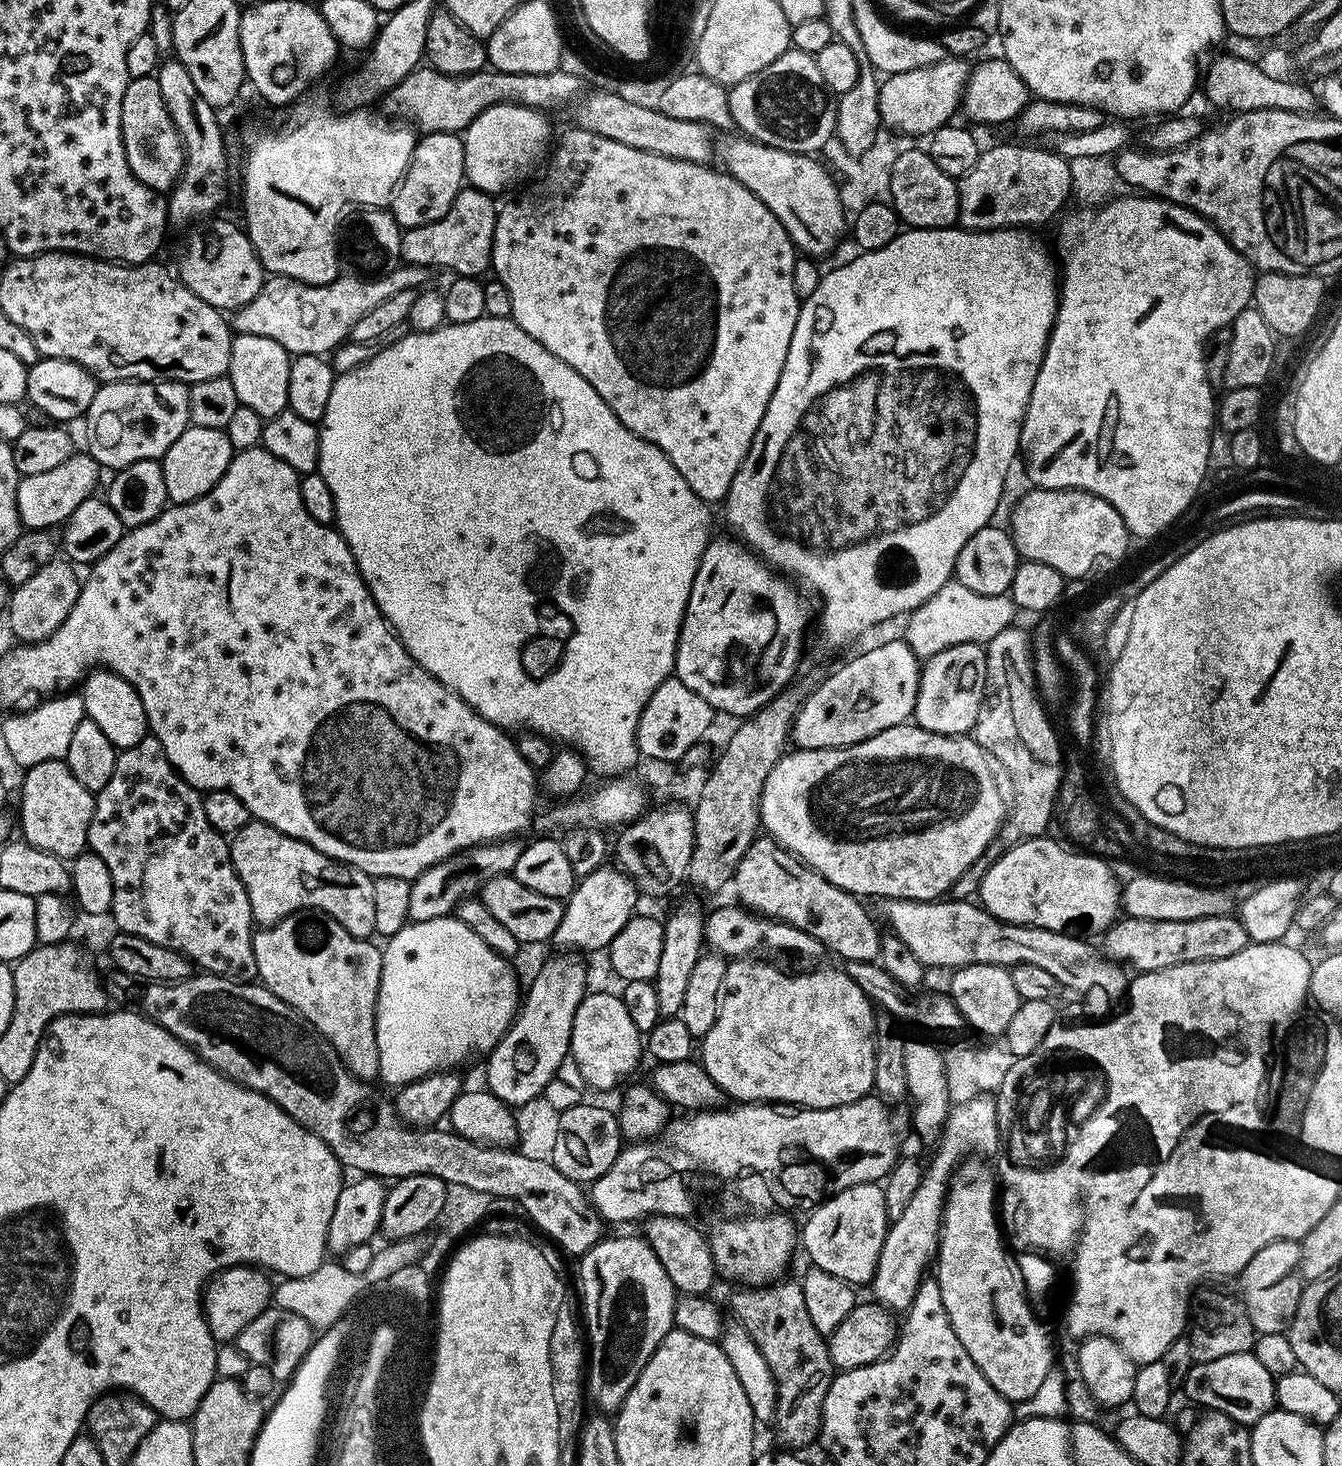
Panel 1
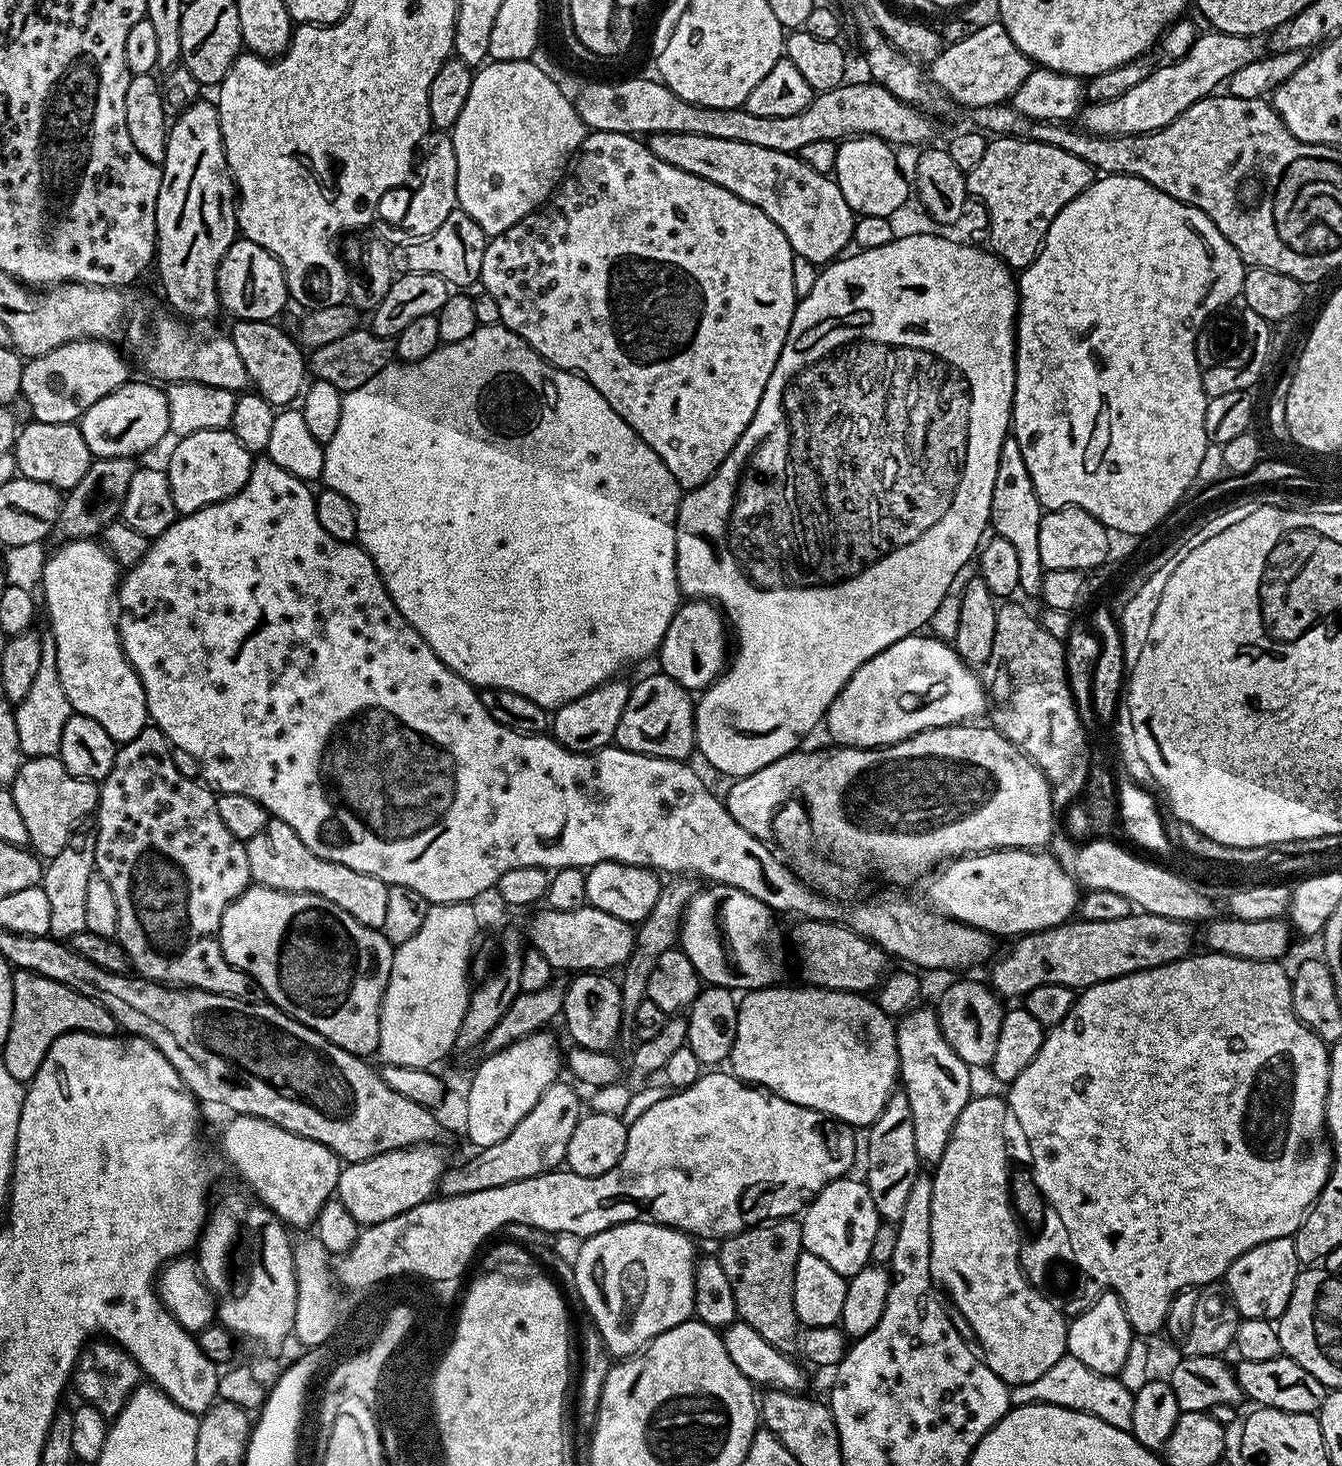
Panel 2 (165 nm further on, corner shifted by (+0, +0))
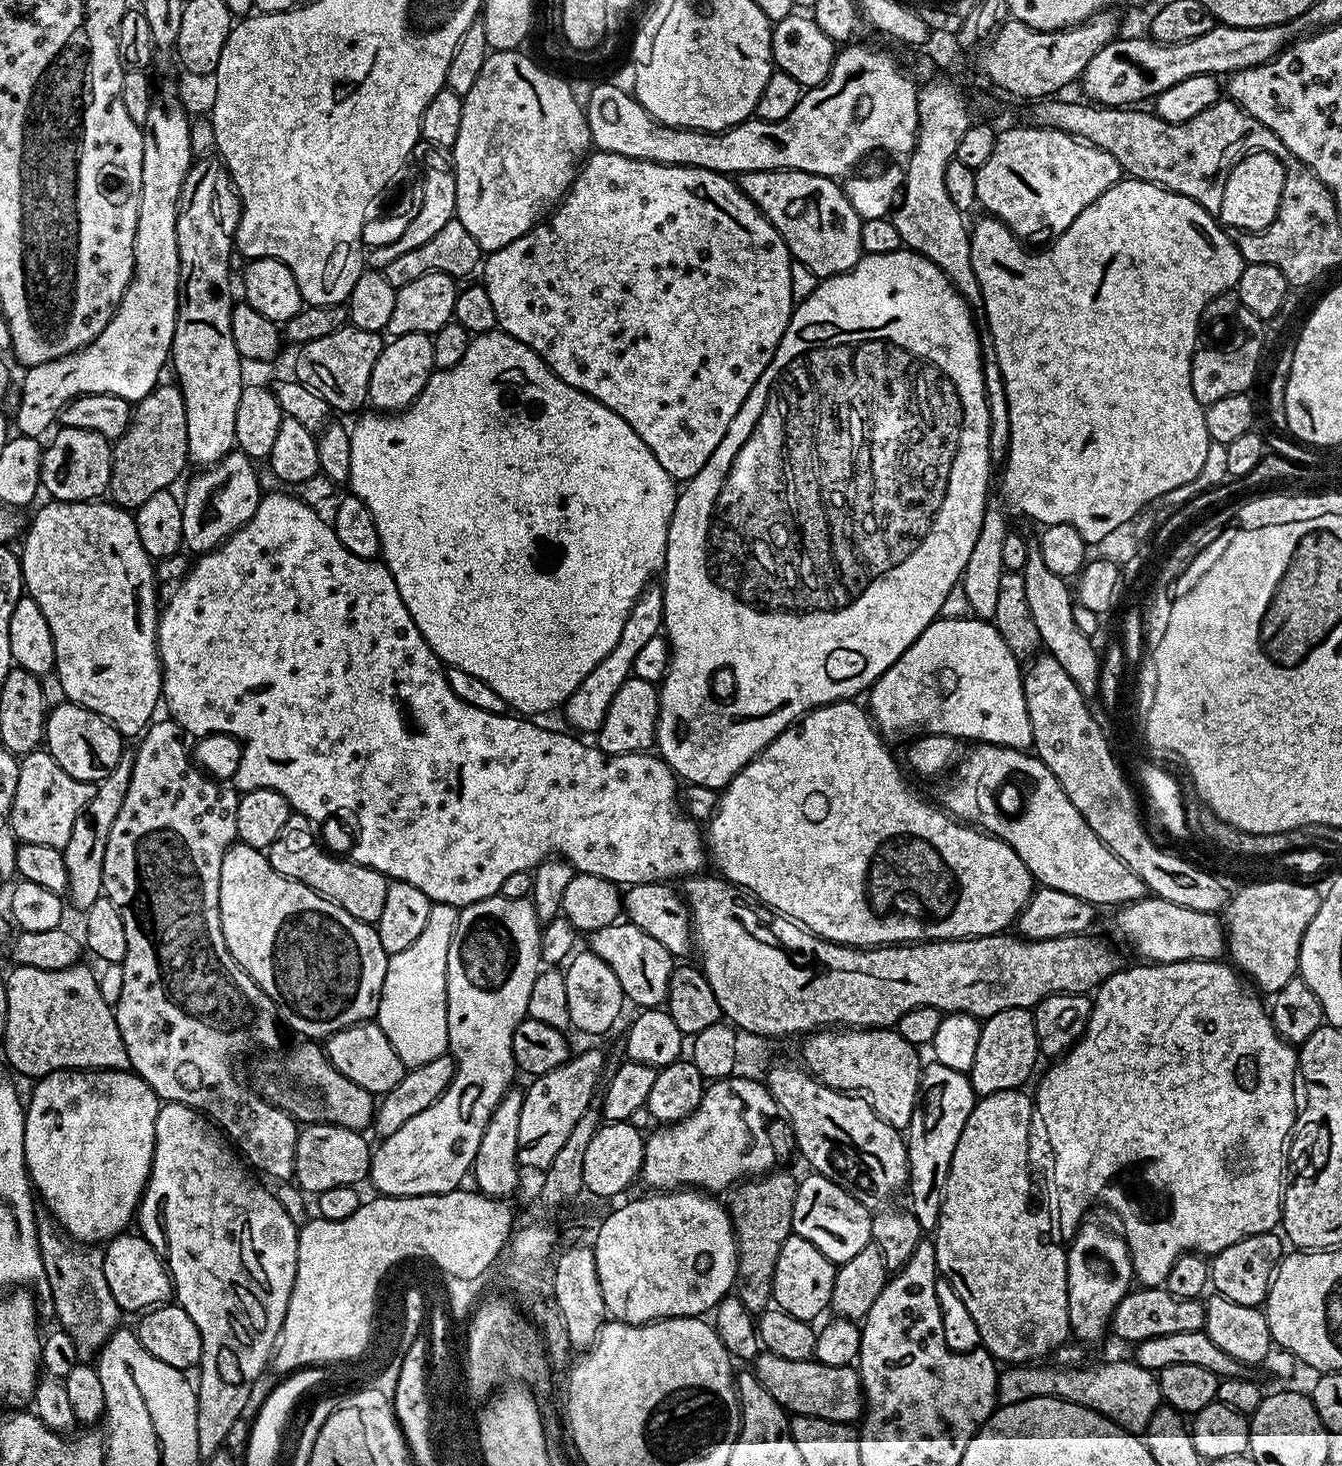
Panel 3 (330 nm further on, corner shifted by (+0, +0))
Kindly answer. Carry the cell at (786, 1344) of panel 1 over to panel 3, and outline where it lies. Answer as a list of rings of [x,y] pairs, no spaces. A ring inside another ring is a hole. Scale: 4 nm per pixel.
[[[780,1171],[745,1179],[727,1193],[726,1207],[732,1217],[732,1233],[736,1235],[734,1295],[751,1314],[759,1314],[773,1303],[774,1266],[786,1238],[793,1235],[792,1211],[798,1194],[798,1180],[790,1173]]]

